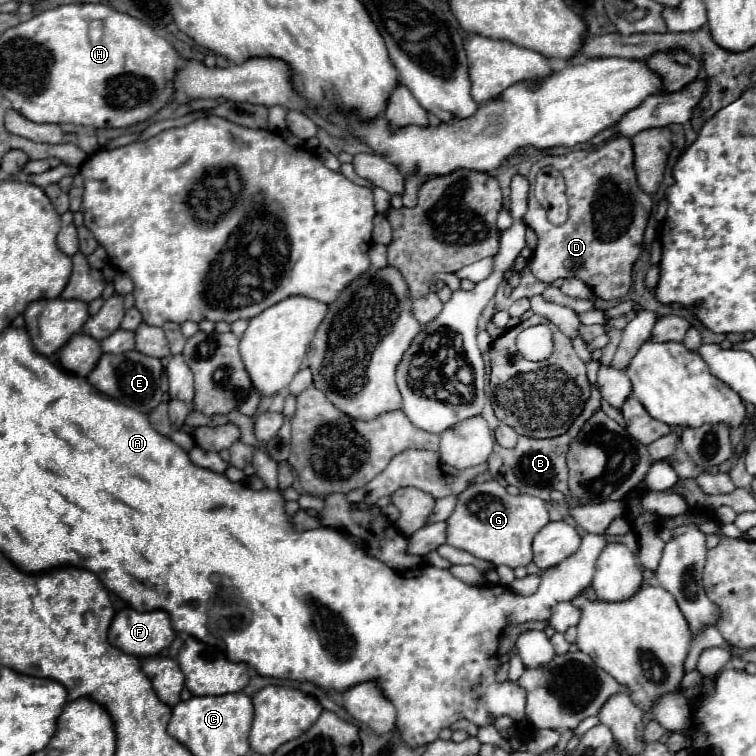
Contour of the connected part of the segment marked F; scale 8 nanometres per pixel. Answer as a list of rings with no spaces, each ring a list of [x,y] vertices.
[[[124,608],[114,616],[108,638],[112,646],[126,654],[150,658],[172,644],[174,628],[164,610],[136,612],[134,608]]]

